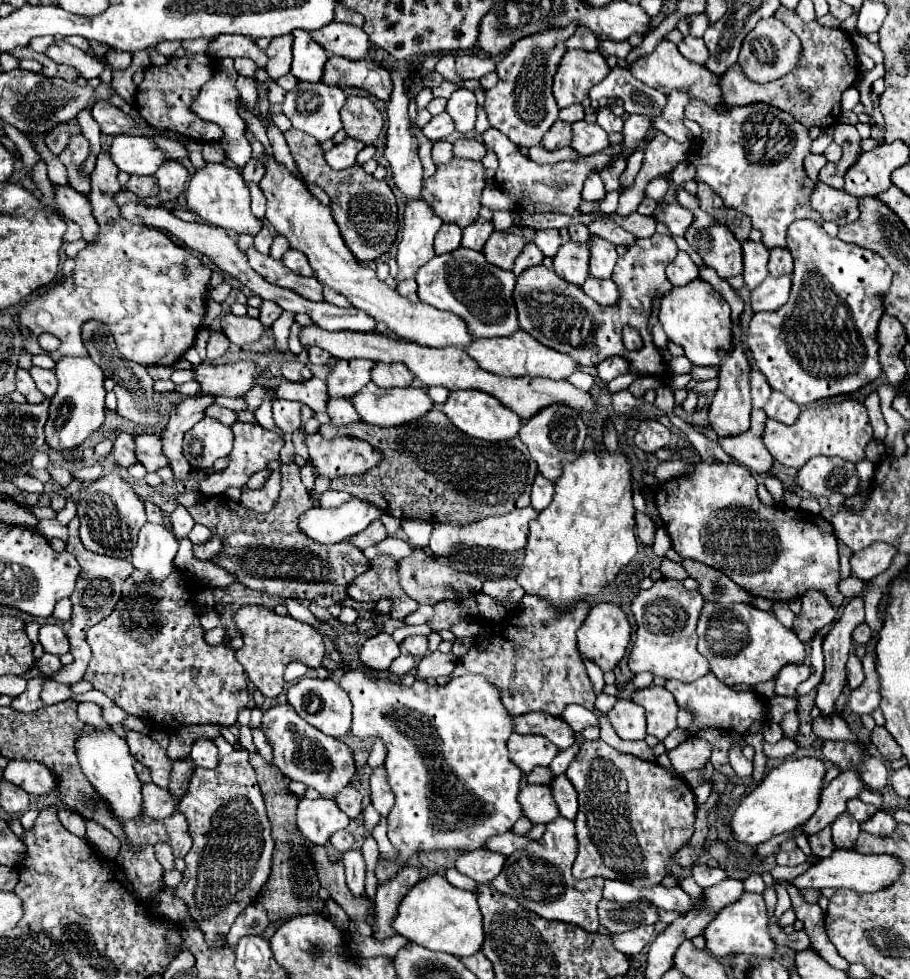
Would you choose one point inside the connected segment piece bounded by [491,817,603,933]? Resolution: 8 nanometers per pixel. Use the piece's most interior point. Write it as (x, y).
(540, 878)

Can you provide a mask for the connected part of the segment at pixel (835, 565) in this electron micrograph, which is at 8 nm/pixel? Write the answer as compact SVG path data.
M695 461L695 471L689 475L673 477L661 483L655 491L655 505L661 521L671 537L673 549L683 559L701 561L741 585L753 597L765 597L771 601L791 601L801 597L809 589L825 593L829 603L839 609L843 595L839 593L839 553L837 537L829 521L821 515L811 515L801 509L789 509L783 505L767 507L757 497L757 481L749 469L739 463L717 463L717 461Z

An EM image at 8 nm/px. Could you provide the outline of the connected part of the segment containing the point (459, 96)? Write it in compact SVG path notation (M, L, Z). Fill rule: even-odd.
M457 89L449 97L445 111L451 115L455 129L461 135L465 135L467 131L471 131L475 127L475 109L477 109L475 95L469 89Z

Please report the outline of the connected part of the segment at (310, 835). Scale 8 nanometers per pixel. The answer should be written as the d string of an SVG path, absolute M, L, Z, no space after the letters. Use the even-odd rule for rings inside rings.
M299 799L297 827L315 845L325 845L335 831L349 825L349 817L337 807L333 799Z

